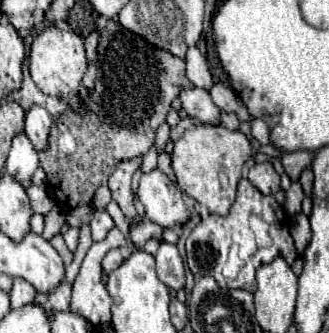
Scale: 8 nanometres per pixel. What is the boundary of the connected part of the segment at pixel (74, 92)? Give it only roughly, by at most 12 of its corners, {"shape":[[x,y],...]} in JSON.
{"shape":[[55,25],[33,37],[29,71],[47,95],[81,105],[83,39]]}

